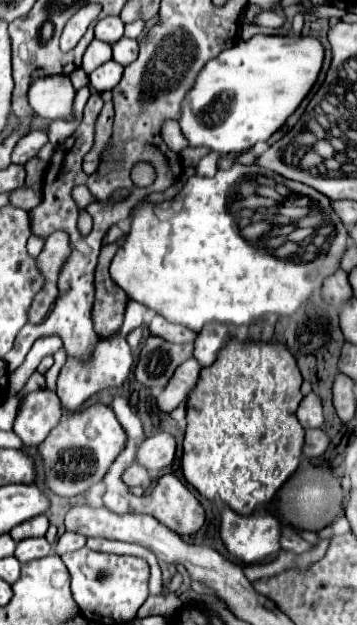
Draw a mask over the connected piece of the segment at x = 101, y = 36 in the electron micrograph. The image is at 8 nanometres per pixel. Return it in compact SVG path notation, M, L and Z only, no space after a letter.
M107 17L107 19L101 19L97 25L95 25L95 39L99 41L105 41L105 43L115 43L123 37L123 21L119 17Z

